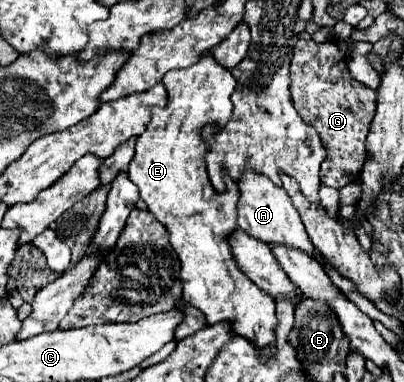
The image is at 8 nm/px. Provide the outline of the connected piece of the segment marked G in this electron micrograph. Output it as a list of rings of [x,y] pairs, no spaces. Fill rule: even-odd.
[[[301,33],[299,41],[295,43],[293,49],[293,59],[291,59],[291,95],[293,95],[293,105],[299,111],[299,115],[305,119],[305,123],[313,125],[317,133],[321,135],[321,141],[327,149],[327,157],[323,159],[323,169],[321,169],[321,183],[333,189],[341,189],[353,181],[359,179],[361,167],[365,161],[365,139],[369,133],[369,125],[375,115],[375,101],[377,93],[359,81],[355,81],[349,71],[347,71],[347,53],[341,51],[341,47],[335,41],[325,41],[325,43],[315,43],[309,33]]]

